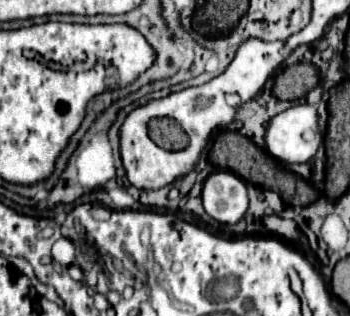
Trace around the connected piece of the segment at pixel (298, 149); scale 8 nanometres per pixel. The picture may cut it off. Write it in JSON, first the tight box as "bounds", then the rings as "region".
{"bounds":[265,104,321,164],"region":[[[299,104],[299,106],[291,106],[285,112],[279,112],[277,116],[273,116],[267,124],[265,130],[265,146],[267,152],[283,162],[283,164],[295,164],[295,162],[309,162],[317,148],[321,144],[321,134],[317,130],[317,108],[309,106],[309,104]]]}

